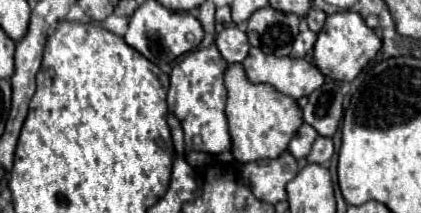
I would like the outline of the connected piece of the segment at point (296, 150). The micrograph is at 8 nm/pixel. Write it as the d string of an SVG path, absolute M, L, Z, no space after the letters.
M304 123L304 125L300 127L300 131L296 133L296 137L290 141L288 151L290 151L296 159L302 159L302 157L306 157L306 155L310 153L310 147L312 147L312 143L314 143L316 137L318 137L318 133L314 131L314 127L310 127L308 123Z

